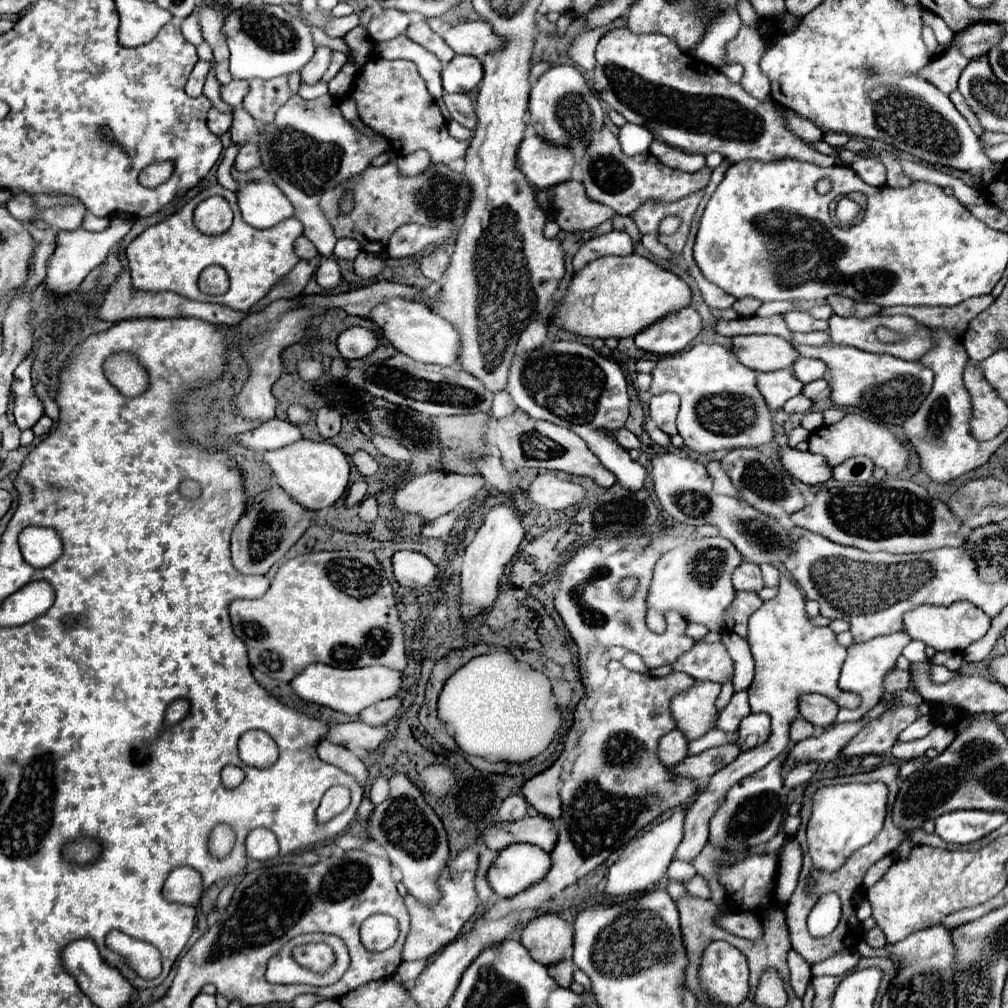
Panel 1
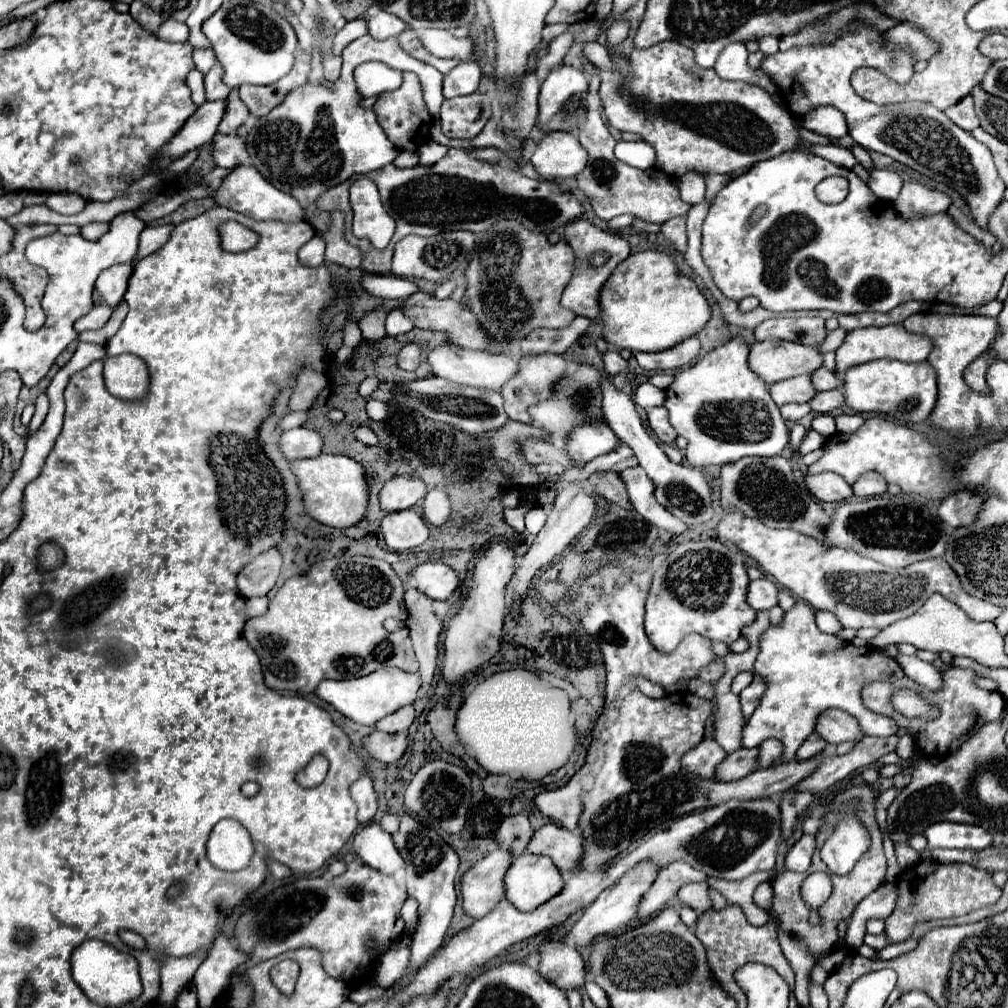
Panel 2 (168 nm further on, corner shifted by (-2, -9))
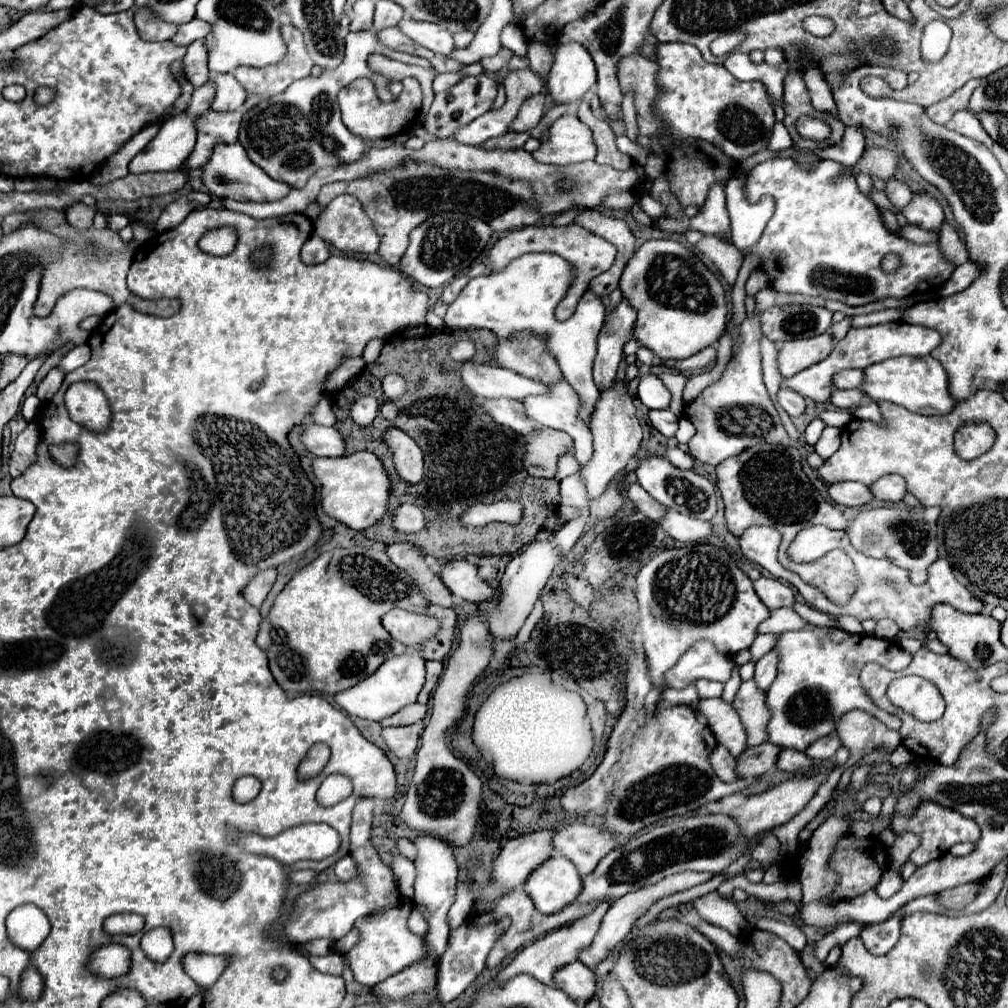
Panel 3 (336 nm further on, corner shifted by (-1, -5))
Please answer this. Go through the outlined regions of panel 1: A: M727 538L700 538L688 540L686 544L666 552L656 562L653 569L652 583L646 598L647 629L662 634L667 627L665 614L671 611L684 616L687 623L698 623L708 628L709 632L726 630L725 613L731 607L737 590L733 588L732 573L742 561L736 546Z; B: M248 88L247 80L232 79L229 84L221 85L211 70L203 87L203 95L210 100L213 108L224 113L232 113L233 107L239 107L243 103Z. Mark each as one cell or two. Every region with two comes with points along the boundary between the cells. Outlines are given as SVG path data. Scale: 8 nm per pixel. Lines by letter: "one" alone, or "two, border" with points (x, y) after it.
A: one
B: two, border (220, 84), (219, 97), (232, 107)

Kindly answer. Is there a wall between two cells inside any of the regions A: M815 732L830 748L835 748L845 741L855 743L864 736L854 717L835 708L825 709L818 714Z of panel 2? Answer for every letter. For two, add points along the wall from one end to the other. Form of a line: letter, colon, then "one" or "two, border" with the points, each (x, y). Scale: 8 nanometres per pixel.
A: one

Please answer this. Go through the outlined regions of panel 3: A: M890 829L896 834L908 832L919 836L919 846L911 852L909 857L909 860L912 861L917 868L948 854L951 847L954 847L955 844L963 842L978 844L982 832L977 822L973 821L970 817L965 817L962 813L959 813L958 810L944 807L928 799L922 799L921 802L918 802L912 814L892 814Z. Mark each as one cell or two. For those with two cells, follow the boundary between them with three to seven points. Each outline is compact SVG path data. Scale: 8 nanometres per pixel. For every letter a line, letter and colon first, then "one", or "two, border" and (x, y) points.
A: one

